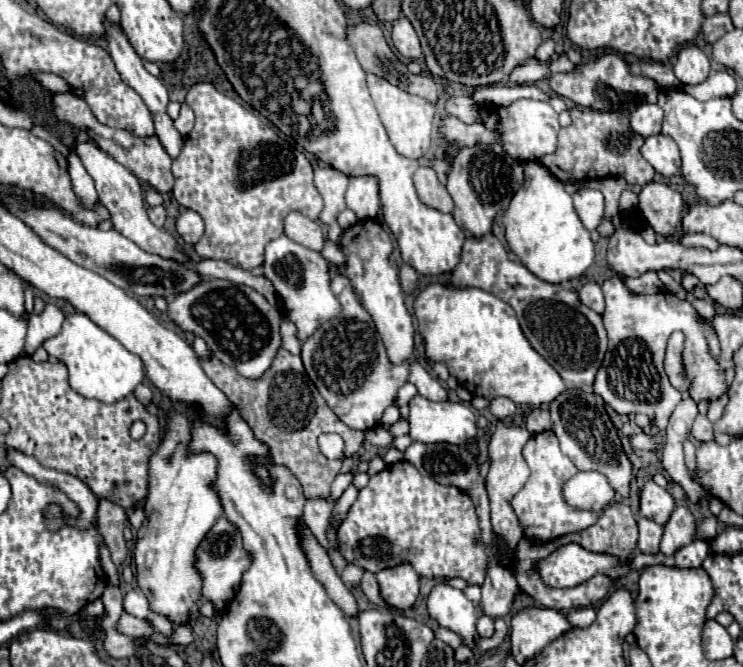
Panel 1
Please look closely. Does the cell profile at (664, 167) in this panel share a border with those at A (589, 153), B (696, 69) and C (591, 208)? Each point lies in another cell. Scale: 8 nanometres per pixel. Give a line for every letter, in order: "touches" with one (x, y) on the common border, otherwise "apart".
A: touches (645, 158)
B: apart
C: apart

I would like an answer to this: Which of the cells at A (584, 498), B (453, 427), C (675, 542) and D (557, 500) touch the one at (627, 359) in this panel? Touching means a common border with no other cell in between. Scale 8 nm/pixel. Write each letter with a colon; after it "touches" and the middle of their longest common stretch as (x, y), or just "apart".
A: apart
B: apart
C: apart
D: apart

